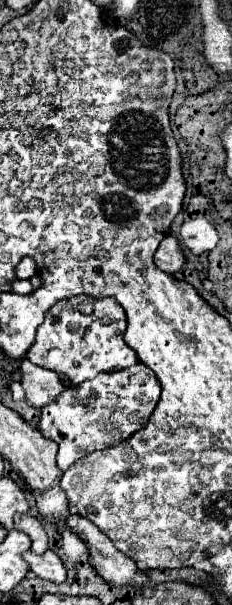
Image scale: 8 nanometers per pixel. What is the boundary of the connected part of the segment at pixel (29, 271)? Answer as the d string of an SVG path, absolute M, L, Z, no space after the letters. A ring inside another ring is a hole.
M24 257L16 267L16 277L18 279L30 279L34 273L36 273L36 263L30 257Z

